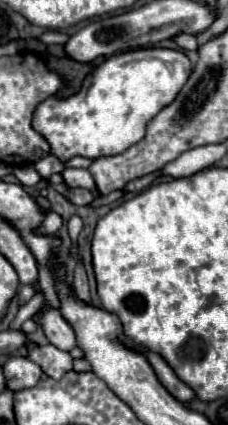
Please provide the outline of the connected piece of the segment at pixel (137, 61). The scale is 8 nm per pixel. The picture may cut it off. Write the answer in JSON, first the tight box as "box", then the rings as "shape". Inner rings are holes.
{"box":[34,47,190,161],"shape":[[[146,47],[112,55],[88,75],[82,93],[64,101],[50,97],[40,103],[34,115],[34,127],[46,137],[52,147],[50,153],[60,161],[76,155],[88,159],[118,155],[142,139],[146,123],[174,101],[190,71],[188,57],[174,49]]]}

